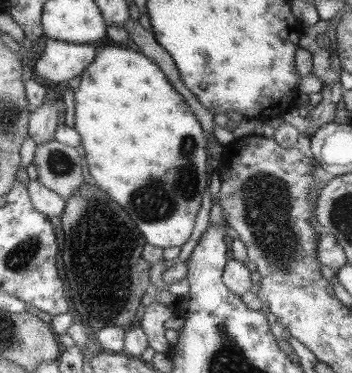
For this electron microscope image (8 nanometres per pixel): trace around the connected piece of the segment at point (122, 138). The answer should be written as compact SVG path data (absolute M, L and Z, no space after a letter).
M102 42L95 51L93 61L80 73L80 82L77 91L74 92L74 111L75 124L73 128L79 135L80 145L85 151L85 163L93 184L97 185L103 193L107 193L107 197L111 201L115 201L127 213L127 217L135 223L146 243L153 247L160 247L162 250L168 247L181 247L191 235L193 219L195 219L195 214L199 209L201 195L208 185L210 167L208 166L209 157L206 152L206 138L199 121L193 116L192 111L180 96L180 93L175 93L173 87L163 77L163 73L159 71L159 67L156 67L155 63L151 63L147 57L143 57L133 46L118 46L117 44L111 45Z

